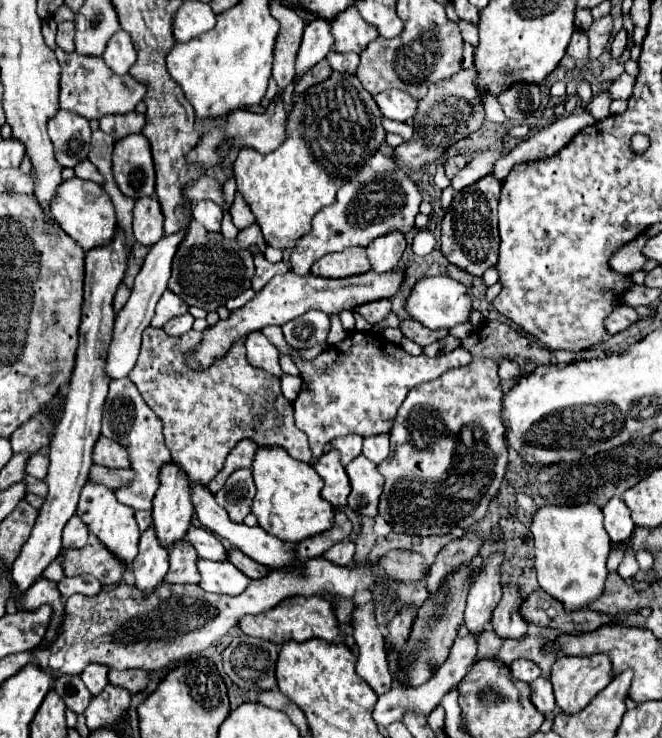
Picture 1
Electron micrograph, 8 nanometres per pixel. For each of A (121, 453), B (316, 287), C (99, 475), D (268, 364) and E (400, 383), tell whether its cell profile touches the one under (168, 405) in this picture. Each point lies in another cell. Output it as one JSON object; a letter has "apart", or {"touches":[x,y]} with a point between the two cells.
{"A":"apart","B":{"touches":[215,359]},"C":"apart","D":{"touches":[254,364]},"E":{"touches":[302,431]}}

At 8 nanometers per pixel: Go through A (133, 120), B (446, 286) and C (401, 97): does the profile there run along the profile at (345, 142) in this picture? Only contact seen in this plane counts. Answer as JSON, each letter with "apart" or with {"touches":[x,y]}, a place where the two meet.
{"A":"apart","B":"apart","C":{"touches":[378,106]}}

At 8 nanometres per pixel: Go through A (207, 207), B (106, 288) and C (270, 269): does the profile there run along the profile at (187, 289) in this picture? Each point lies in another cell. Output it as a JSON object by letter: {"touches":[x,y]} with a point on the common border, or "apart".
{"A":{"touches":[203,225]},"B":"apart","C":{"touches":[254,272]}}

